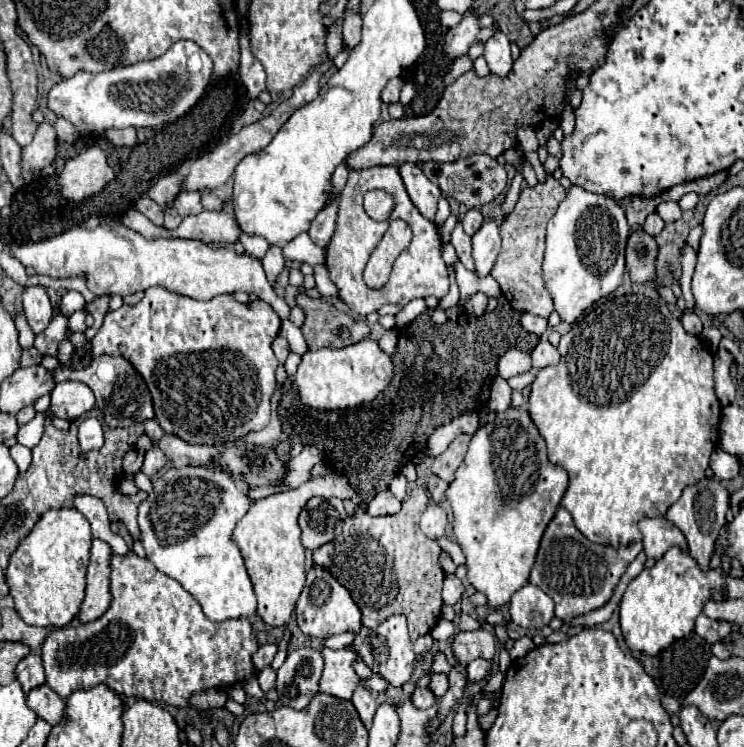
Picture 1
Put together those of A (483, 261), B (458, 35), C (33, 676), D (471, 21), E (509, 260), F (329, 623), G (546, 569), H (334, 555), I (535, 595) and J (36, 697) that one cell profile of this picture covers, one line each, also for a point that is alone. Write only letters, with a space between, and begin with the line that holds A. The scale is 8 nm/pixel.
A
B D
C
E
F
G
H
I
J

